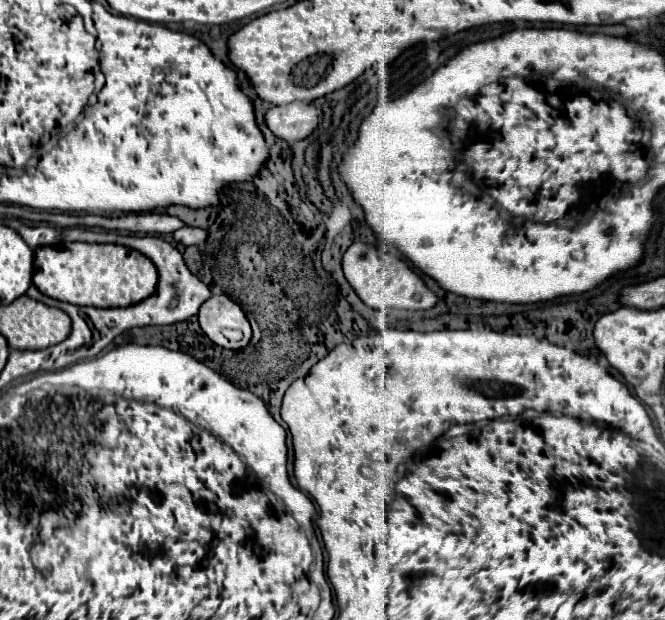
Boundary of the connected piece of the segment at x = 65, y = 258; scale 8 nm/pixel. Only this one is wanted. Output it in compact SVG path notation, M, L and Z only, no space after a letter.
M60 243L34 251L34 285L48 297L86 307L130 307L156 293L156 265L142 253L122 245Z

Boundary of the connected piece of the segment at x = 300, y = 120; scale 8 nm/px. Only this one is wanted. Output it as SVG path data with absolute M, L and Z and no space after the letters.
M306 101L276 105L266 113L266 123L276 137L294 143L310 137L320 127L322 109Z

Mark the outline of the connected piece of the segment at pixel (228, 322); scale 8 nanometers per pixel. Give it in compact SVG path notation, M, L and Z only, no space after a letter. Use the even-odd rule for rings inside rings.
M212 295L208 301L204 301L198 311L198 321L200 321L202 331L210 337L210 341L214 341L216 345L226 347L226 349L242 349L248 345L248 341L252 337L252 329L246 319L246 313L242 311L242 307L238 303L234 303L226 295ZM224 327L240 329L244 333L244 345L236 345L230 339L226 339L222 335Z

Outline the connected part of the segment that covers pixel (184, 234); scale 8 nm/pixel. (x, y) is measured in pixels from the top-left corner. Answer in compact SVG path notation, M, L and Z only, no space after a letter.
M184 227L184 229L178 229L174 233L174 239L176 239L176 243L182 243L182 245L190 247L190 245L196 245L196 243L204 243L208 239L208 233L204 229Z

